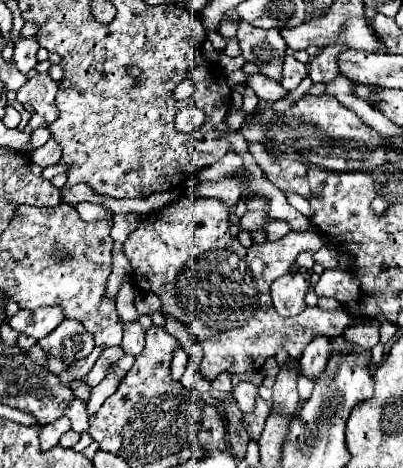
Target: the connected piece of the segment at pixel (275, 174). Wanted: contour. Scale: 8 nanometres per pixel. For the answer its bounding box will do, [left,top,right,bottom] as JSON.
[248,144,318,200]

